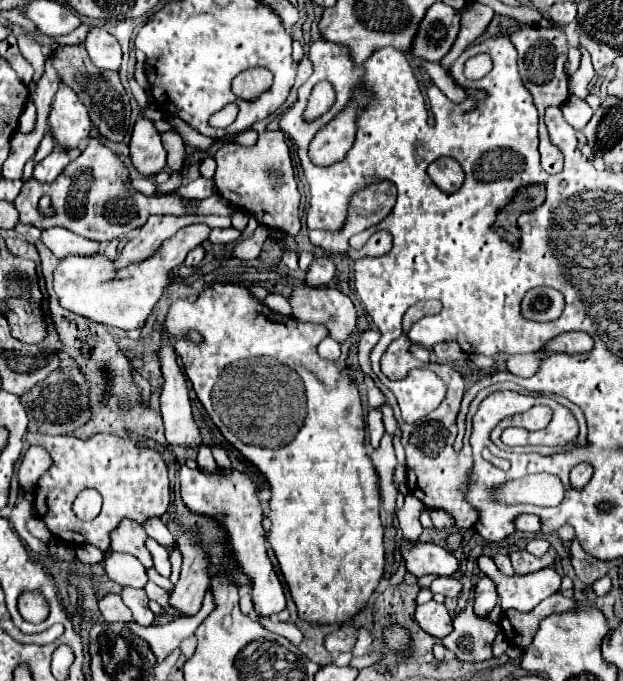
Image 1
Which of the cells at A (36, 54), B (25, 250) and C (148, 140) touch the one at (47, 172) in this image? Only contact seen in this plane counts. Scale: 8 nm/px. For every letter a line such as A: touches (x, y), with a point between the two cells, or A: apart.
A: apart
B: apart
C: apart

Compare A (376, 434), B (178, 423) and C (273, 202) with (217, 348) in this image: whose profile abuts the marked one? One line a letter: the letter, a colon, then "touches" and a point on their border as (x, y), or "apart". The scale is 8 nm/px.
A: touches (366, 434)
B: touches (175, 354)
C: apart

